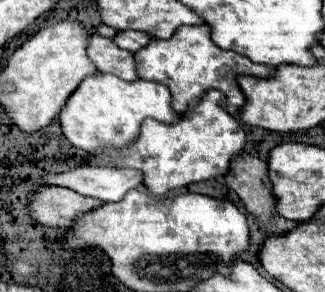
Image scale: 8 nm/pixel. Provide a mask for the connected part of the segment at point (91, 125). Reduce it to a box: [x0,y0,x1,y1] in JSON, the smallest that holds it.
[59,72,181,152]

